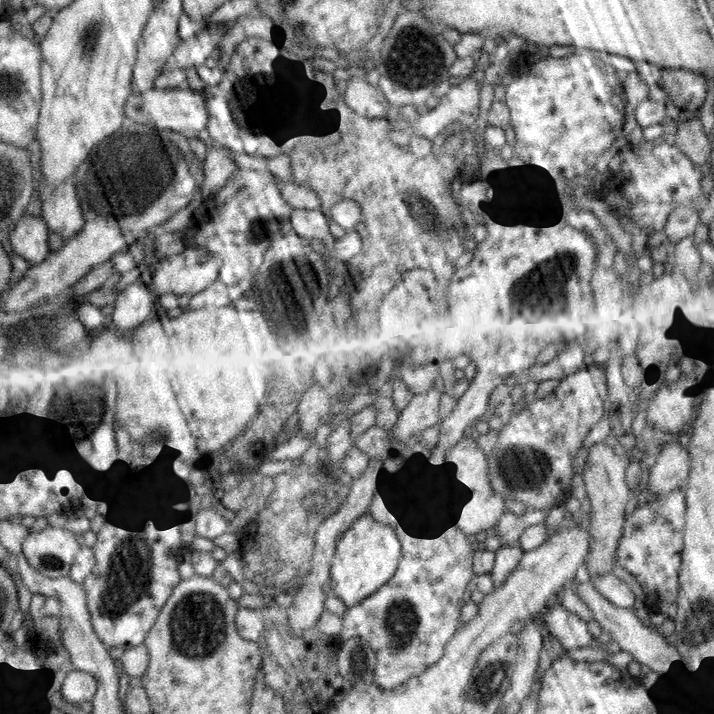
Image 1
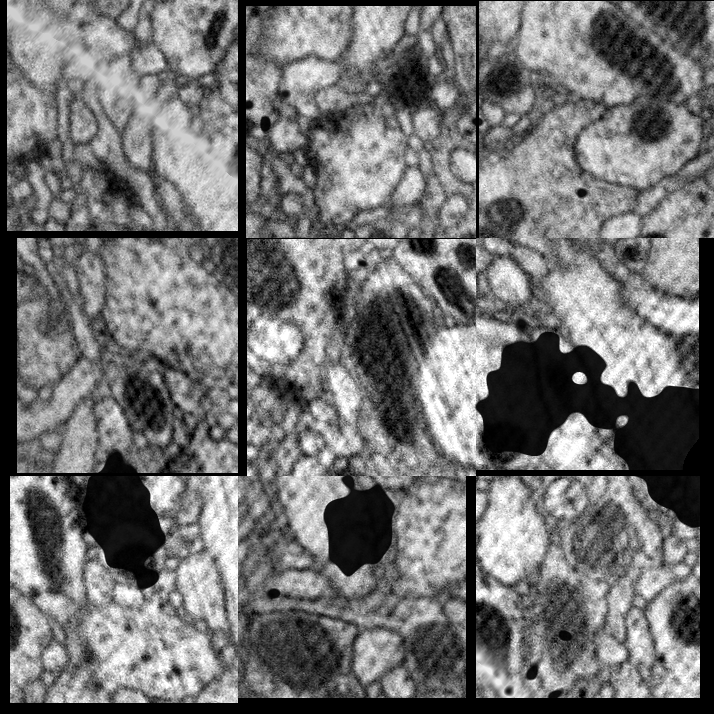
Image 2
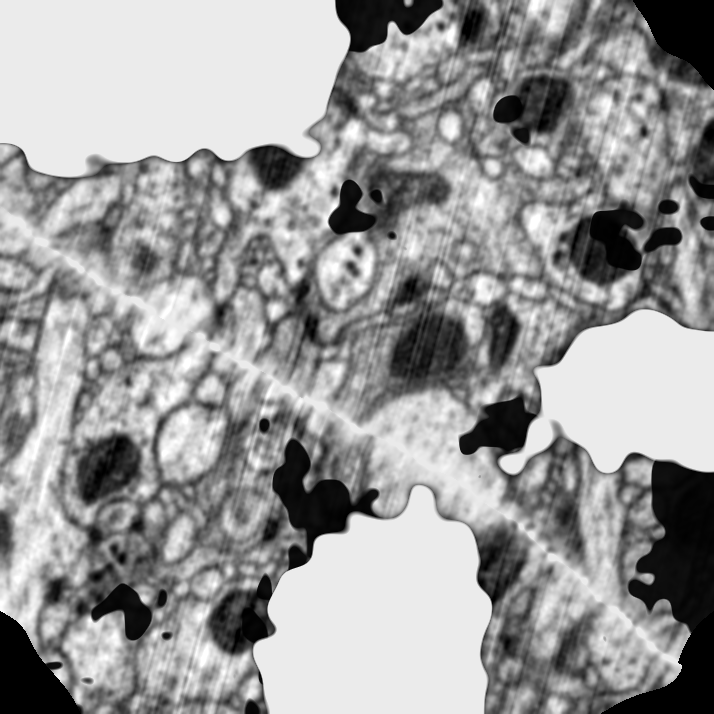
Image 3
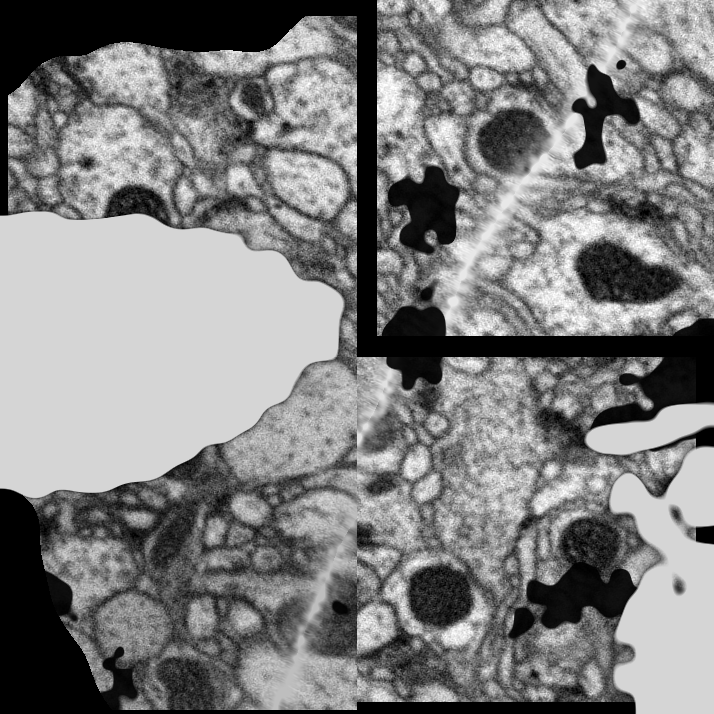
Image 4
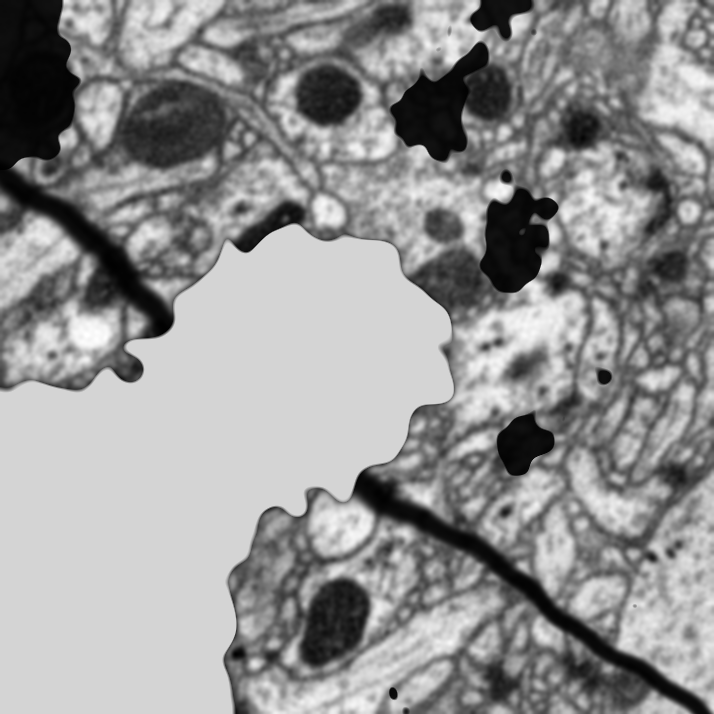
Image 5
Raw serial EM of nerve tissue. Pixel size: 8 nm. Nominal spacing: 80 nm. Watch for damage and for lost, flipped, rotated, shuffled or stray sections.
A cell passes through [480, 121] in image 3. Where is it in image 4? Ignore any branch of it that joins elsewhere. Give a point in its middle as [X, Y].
[604, 479]

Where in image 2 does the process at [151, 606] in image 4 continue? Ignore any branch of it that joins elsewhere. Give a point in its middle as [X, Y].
[678, 264]

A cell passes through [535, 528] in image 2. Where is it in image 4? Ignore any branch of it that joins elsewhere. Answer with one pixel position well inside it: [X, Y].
[317, 185]

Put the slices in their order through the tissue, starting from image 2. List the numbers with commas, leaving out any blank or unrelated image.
2, 5, 3, 1, 4

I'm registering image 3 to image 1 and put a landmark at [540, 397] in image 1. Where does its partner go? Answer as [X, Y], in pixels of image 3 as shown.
[188, 201]

